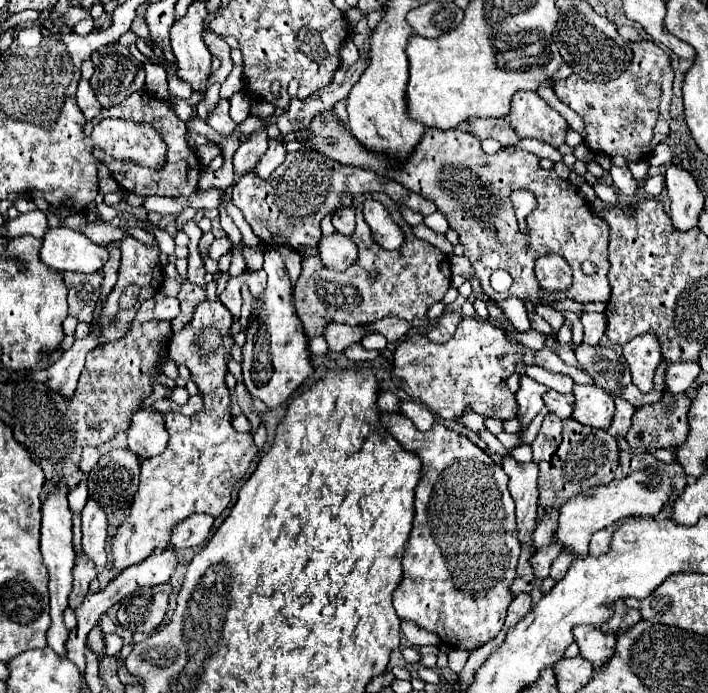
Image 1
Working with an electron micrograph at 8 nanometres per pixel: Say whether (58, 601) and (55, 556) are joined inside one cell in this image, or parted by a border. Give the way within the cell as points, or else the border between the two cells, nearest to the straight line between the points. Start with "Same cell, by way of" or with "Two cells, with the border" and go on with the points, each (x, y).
Same cell, by way of (64, 579)

